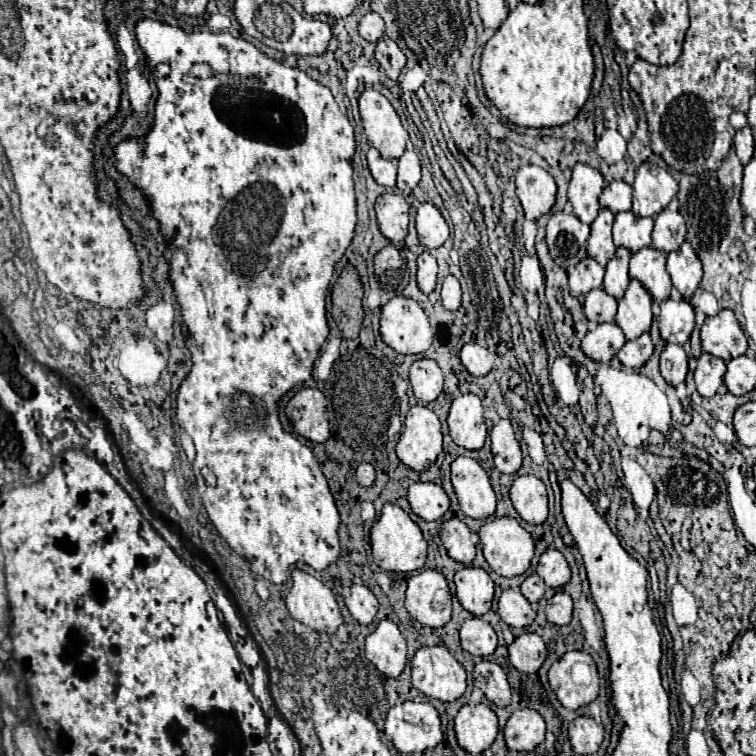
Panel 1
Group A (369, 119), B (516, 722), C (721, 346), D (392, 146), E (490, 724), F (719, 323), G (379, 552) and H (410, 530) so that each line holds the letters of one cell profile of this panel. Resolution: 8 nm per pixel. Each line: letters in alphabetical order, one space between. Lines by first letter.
A D
B
C F
E
G H

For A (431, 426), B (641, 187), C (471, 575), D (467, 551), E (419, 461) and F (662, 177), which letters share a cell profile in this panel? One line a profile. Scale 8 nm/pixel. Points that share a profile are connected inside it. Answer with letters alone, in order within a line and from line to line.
A E
B F
C
D

